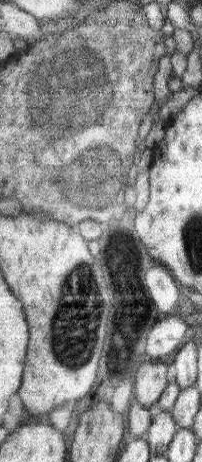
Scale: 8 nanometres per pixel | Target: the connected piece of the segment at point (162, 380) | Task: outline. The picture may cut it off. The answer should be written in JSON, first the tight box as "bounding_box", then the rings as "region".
{"bounding_box":[134,360,170,407],"region":[[[158,360],[138,363],[134,369],[136,376],[136,400],[150,407],[160,403],[170,386],[170,365]]]}

